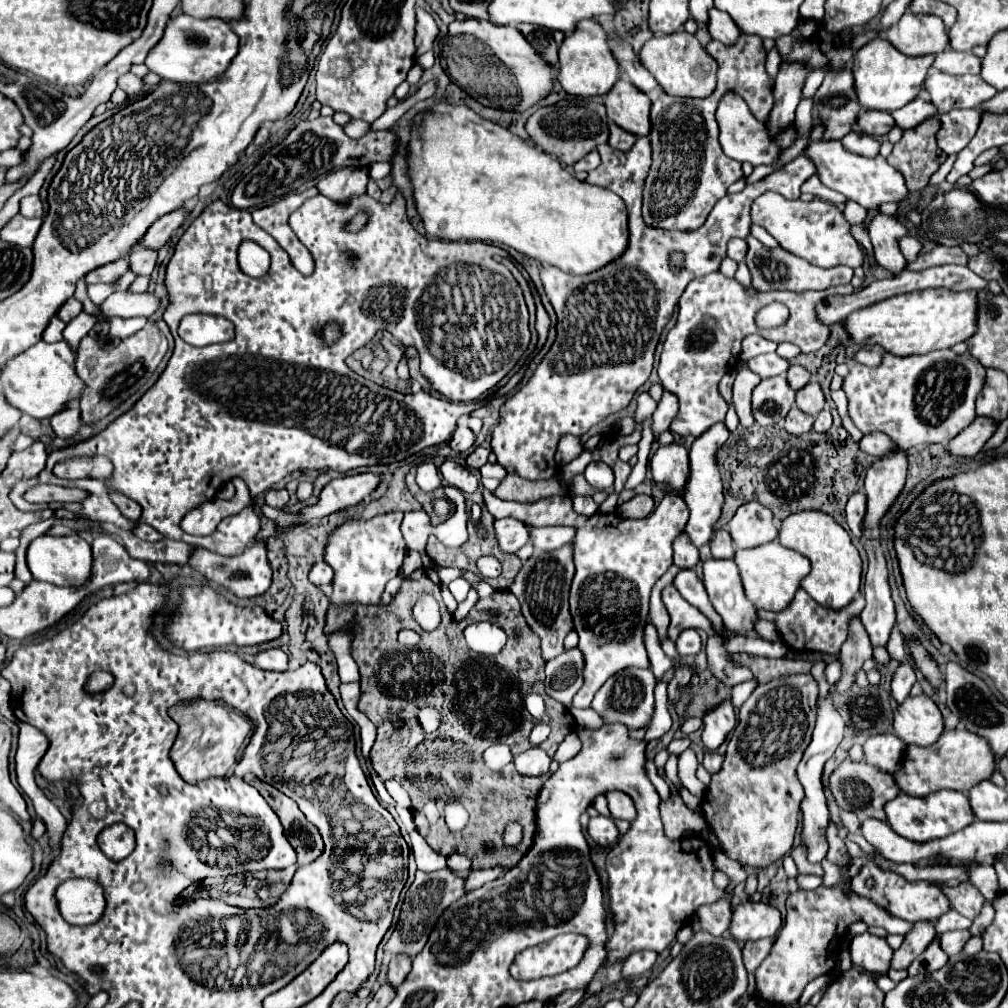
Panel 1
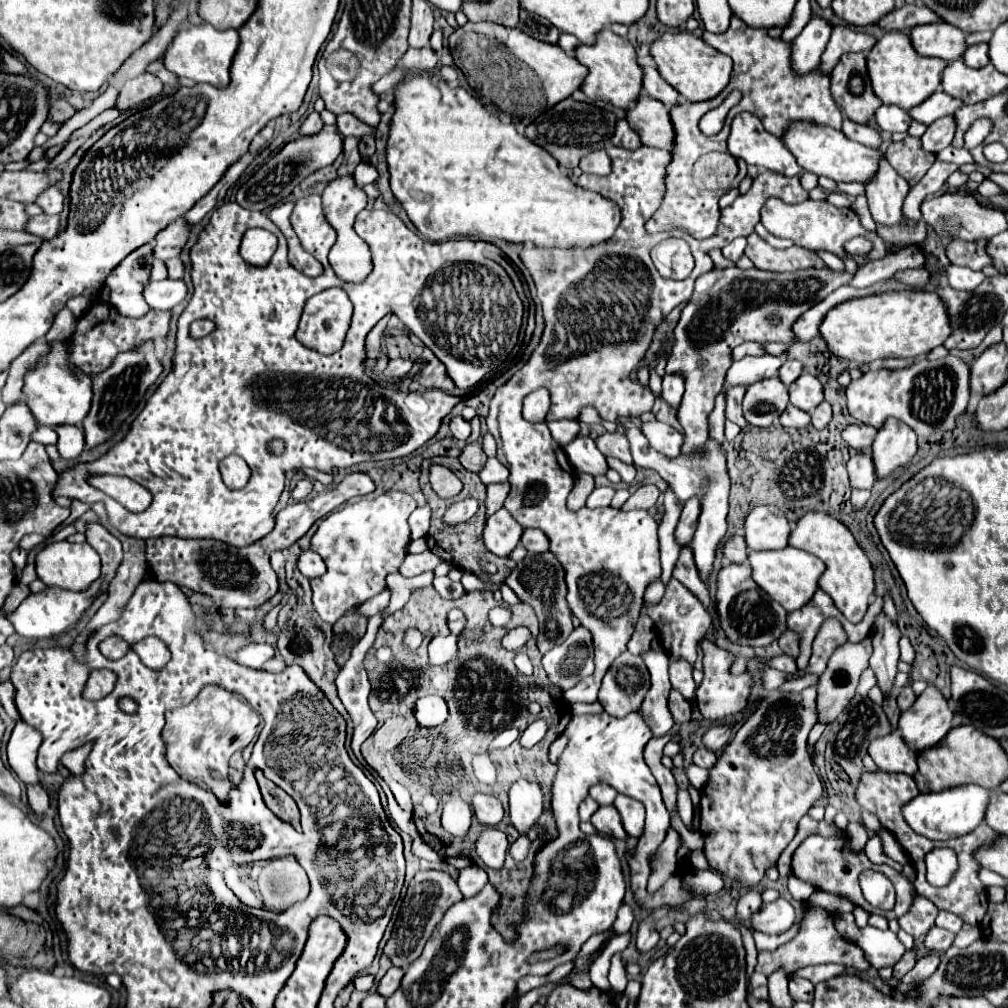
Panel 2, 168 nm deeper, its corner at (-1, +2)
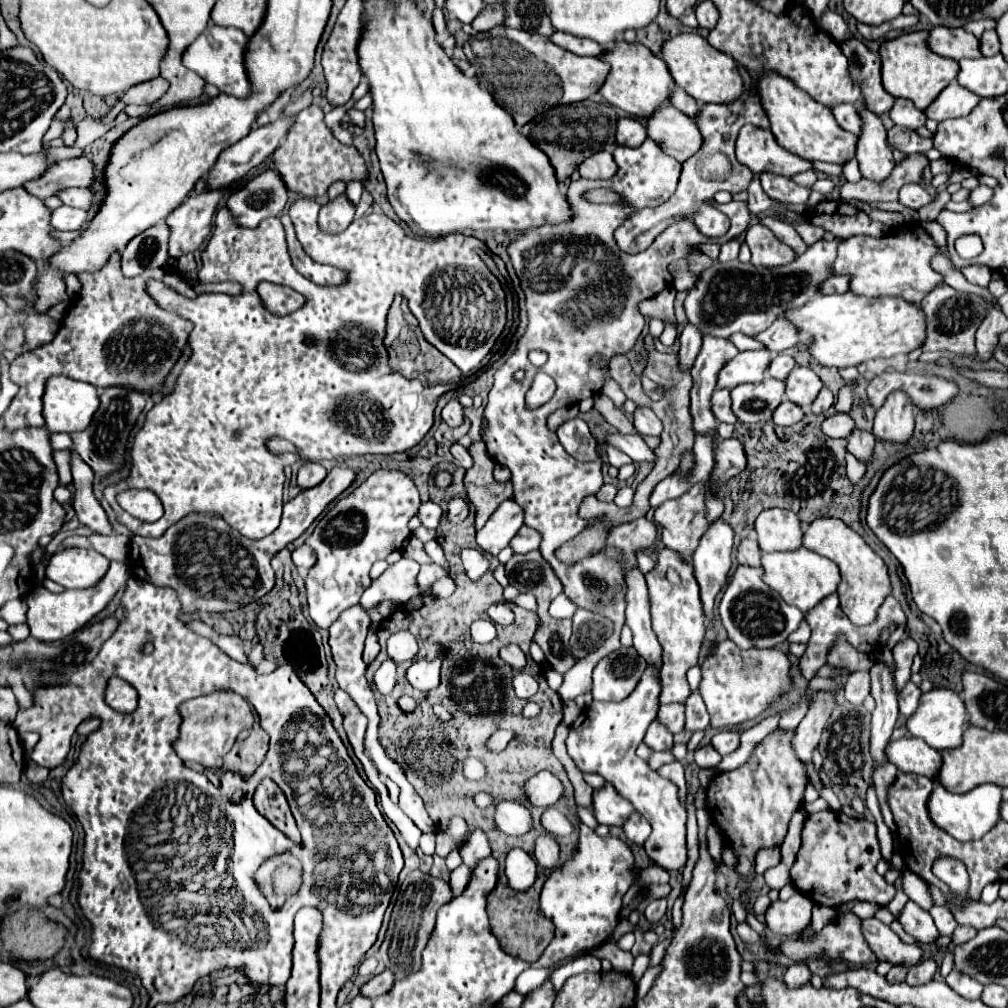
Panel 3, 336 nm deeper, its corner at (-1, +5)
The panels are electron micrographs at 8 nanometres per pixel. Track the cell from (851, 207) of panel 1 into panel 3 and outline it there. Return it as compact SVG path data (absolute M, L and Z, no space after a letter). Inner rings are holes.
M744 125L736 139L736 159L746 165L752 173L776 173L782 177L794 177L802 171L812 169L806 159L784 151L768 129L756 129L752 125Z

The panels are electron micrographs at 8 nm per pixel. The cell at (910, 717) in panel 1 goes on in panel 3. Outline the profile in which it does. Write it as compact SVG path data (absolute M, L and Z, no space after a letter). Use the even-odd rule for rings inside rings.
M932 689L920 697L920 707L916 715L908 719L908 731L912 737L924 739L930 747L936 749L954 749L962 745L962 733L966 729L966 707L960 695L952 689Z

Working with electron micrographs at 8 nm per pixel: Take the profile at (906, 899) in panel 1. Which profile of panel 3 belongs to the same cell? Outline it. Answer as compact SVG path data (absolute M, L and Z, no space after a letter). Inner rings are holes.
M822 811L804 821L802 845L790 867L790 881L816 905L840 907L850 901L870 901L886 907L894 899L896 889L876 873L880 859L882 855L874 823L856 821L840 811Z

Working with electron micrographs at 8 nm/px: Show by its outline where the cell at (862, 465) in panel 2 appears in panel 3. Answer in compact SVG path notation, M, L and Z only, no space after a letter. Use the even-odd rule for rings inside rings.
M854 429L850 435L848 435L848 451L860 459L860 461L868 461L872 457L872 451L874 451L874 435L870 431L862 431L862 429Z

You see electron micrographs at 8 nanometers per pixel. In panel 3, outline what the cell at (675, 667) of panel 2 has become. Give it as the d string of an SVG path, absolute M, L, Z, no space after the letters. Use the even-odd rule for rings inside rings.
M694 691L694 693L688 697L688 701L686 701L686 713L684 713L684 715L686 715L686 725L684 725L684 729L690 731L690 733L694 733L694 731L704 731L704 729L710 725L706 705L704 705L704 701L702 701L702 697L700 697L698 691Z

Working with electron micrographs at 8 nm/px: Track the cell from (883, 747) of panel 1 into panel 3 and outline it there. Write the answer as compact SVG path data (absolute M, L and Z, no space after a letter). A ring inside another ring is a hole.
M904 737L888 745L888 761L898 765L902 773L916 773L936 779L942 767L942 753L928 747L922 739Z

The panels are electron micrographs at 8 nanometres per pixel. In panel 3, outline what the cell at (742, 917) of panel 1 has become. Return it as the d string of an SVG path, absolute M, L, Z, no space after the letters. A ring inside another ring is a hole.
M794 893L788 901L774 901L766 913L766 925L778 935L800 935L810 925L812 899Z

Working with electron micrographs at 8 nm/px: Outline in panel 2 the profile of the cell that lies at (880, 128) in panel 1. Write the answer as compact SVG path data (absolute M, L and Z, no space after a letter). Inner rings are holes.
M880 106L874 116L878 128L886 132L906 132L912 122L912 118L908 118L908 112L900 110L898 106Z

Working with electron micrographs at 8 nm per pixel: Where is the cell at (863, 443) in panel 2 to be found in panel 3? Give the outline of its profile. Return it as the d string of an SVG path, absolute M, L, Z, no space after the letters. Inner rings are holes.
M836 413L836 415L828 417L828 419L824 419L822 425L820 425L824 435L840 437L840 439L846 439L848 431L852 431L852 427L854 427L854 421L852 421L852 417L848 413Z

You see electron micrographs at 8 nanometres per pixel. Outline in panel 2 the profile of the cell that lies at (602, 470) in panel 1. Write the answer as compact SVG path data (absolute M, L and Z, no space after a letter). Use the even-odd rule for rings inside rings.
M578 436L574 438L566 448L564 448L570 466L574 468L576 474L590 474L590 476L604 476L608 470L604 454L596 448L594 440L588 436Z

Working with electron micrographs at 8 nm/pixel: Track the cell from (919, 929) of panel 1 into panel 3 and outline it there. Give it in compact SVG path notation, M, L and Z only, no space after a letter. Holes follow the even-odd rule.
M894 965L888 973L886 973L886 981L888 983L902 983L906 979L906 973L908 973L908 967L904 965Z

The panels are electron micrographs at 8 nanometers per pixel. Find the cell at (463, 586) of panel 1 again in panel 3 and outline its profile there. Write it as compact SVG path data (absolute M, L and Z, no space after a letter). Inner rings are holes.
M428 541L428 543L424 543L424 551L428 553L428 557L430 557L434 563L444 565L444 567L448 569L448 563L446 563L446 559L444 559L444 551L442 551L442 547L440 547L438 541Z

